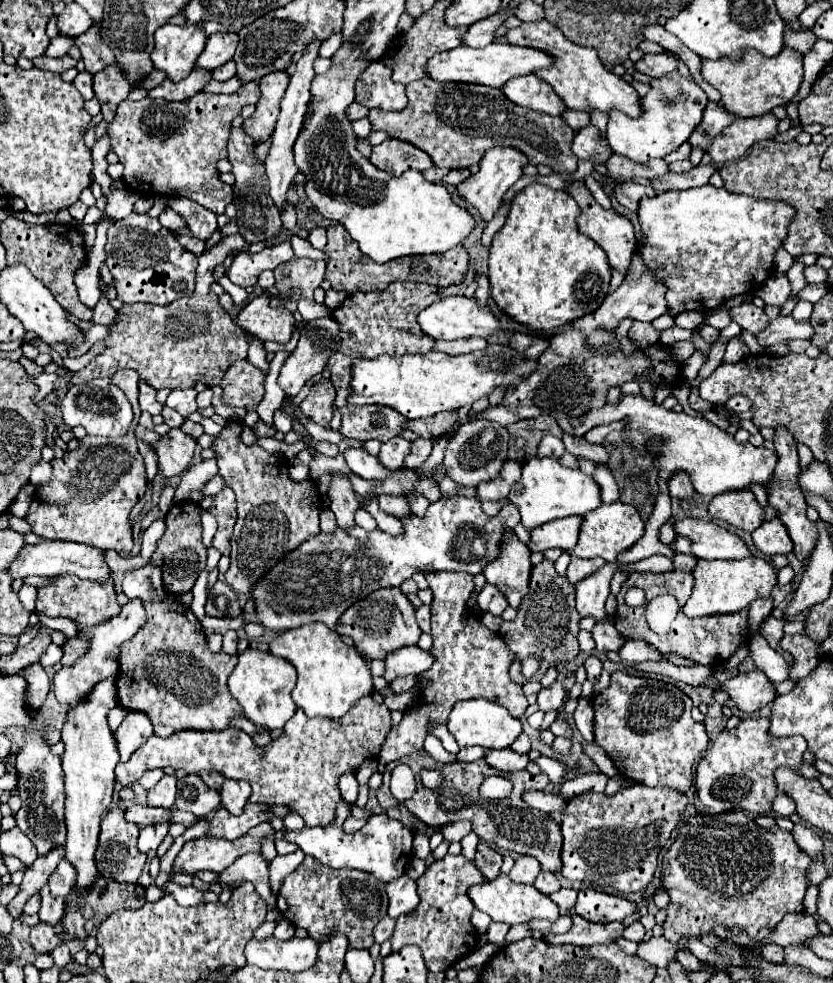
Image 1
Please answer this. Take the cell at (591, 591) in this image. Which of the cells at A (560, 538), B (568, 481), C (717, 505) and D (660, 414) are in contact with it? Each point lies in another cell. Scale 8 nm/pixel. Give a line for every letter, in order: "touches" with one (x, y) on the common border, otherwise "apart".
A: apart
B: apart
C: apart
D: touches (624, 564)

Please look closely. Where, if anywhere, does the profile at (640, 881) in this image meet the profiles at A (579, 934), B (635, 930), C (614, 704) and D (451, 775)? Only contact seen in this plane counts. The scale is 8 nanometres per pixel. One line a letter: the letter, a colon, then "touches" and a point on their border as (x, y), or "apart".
A: apart
B: apart
C: touches (662, 786)
D: touches (561, 848)

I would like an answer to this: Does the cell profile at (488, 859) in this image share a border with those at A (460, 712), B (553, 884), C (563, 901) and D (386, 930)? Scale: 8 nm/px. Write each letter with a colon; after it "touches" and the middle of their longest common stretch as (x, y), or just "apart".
A: apart
B: apart
C: apart
D: apart

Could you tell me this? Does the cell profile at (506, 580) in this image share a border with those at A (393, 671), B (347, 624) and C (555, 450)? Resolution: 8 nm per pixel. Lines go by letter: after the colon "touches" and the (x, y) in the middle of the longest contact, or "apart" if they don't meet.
A: apart
B: apart
C: apart

